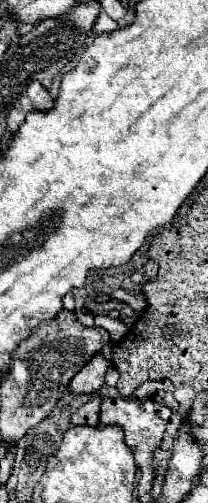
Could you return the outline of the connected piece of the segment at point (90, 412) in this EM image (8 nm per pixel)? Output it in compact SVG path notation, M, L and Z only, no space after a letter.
M81 405L73 413L73 425L97 425L99 423L99 405Z

